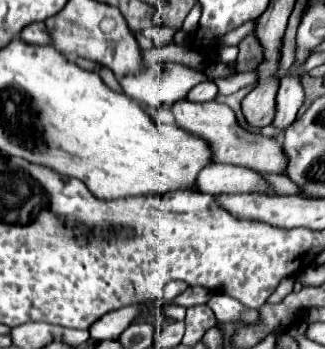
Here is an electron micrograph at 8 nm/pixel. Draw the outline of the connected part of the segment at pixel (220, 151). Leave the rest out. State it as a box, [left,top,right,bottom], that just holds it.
[171,100,287,174]

